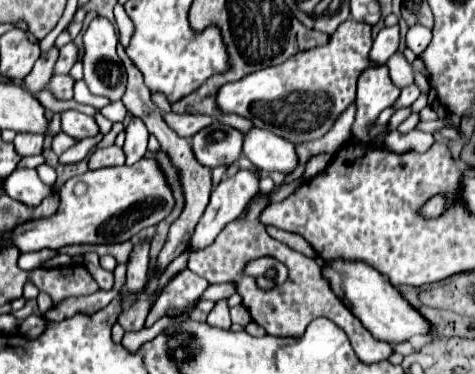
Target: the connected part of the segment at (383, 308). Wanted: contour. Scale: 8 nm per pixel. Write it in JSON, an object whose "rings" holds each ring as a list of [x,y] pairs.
{"rings":[[[331,260],[323,268],[323,276],[331,282],[333,292],[345,302],[345,306],[363,322],[363,326],[377,336],[377,340],[385,340],[389,344],[395,342],[407,342],[413,336],[427,336],[433,332],[431,322],[421,316],[419,310],[415,310],[395,288],[377,272],[375,268],[367,266],[365,262],[345,262],[345,260]]]}

